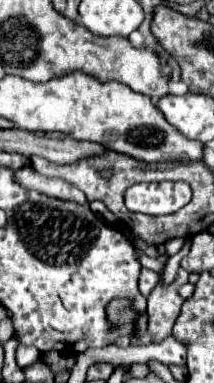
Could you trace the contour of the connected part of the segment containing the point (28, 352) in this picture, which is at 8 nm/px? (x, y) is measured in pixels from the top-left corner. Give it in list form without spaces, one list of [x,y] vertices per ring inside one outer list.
[[[18,347],[18,349],[16,349],[16,363],[18,363],[18,367],[30,365],[30,363],[34,363],[38,357],[40,357],[40,353],[38,353],[38,349],[34,349],[34,347]]]

